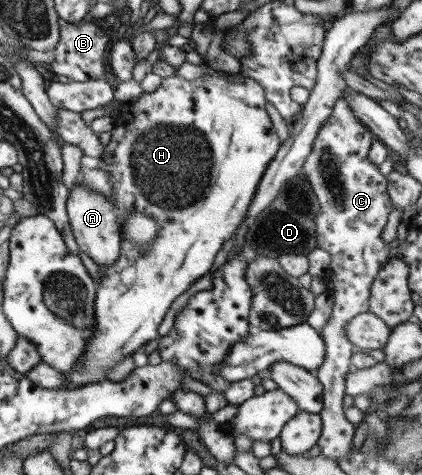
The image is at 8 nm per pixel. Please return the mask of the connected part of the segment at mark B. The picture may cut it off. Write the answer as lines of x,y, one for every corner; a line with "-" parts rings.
88,16
79,23
69,23
60,28
60,39
56,45
55,61
47,66
52,76
64,75
71,81
93,81
105,76
105,51
110,35
96,24
95,18

